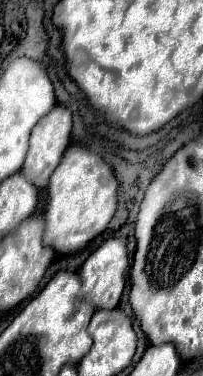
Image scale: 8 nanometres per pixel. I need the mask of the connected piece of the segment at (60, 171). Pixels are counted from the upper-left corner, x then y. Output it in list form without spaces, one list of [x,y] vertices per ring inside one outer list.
[[[73,143],[63,153],[61,163],[47,185],[49,203],[45,211],[45,241],[57,253],[75,253],[101,235],[117,211],[119,181],[109,163],[81,143]]]

